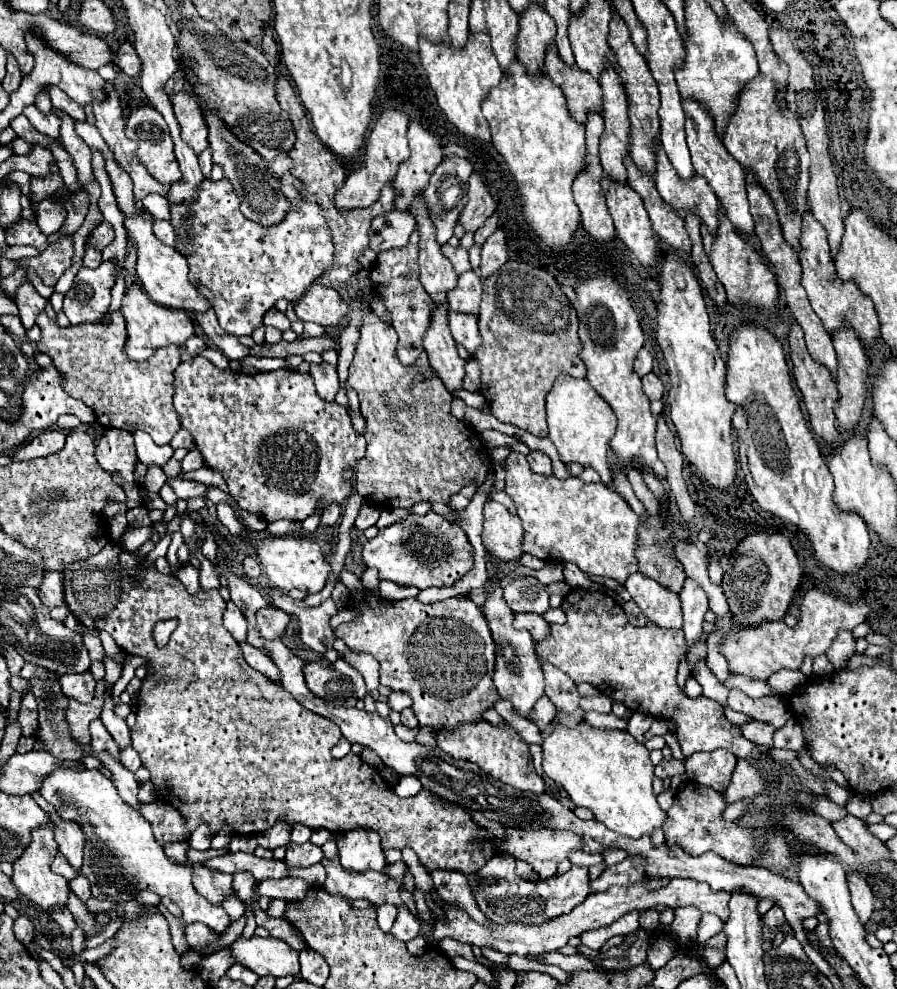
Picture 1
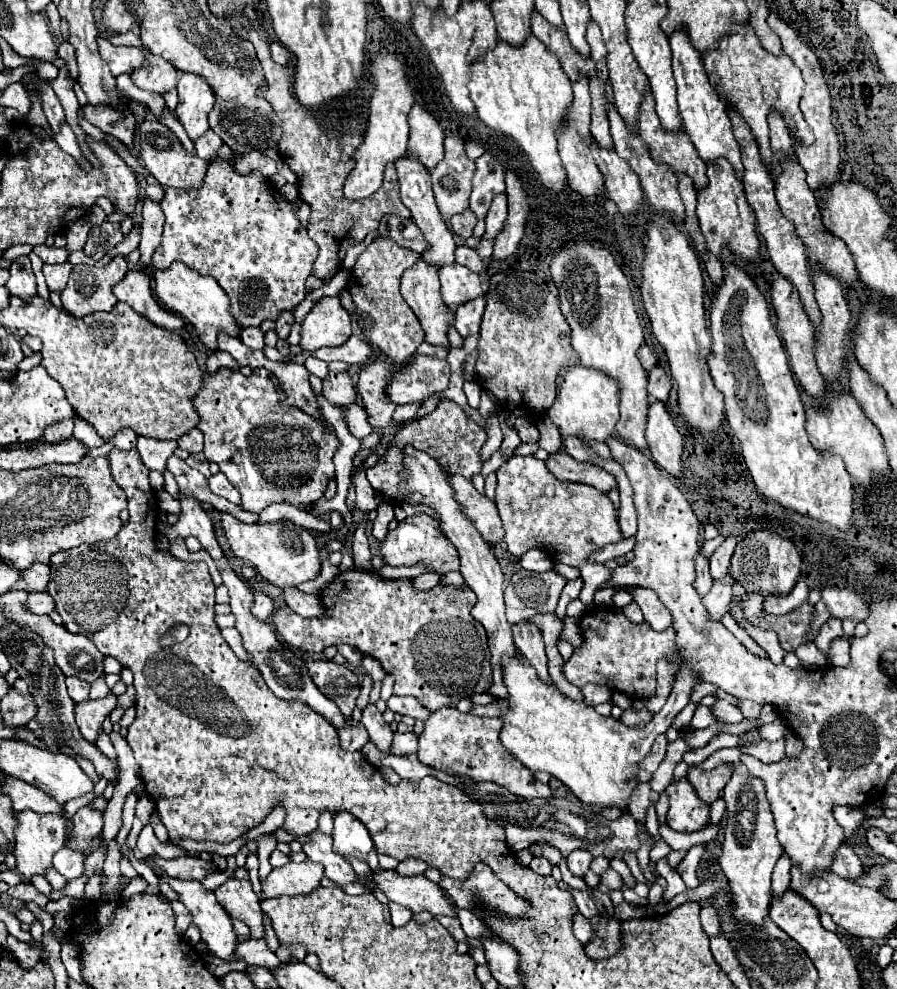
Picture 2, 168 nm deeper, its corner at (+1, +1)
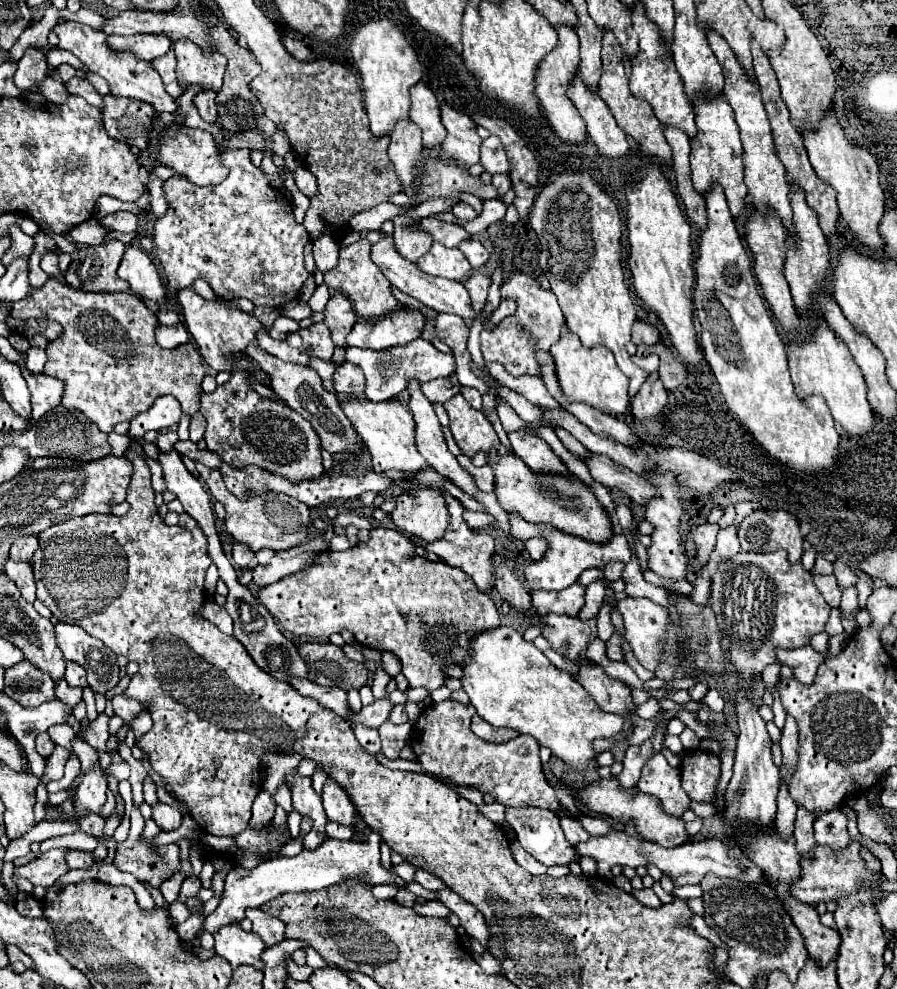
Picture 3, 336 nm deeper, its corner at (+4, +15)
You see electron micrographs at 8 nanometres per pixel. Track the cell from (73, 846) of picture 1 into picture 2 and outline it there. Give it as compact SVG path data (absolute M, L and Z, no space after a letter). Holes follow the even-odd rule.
M81 807L75 813L75 817L71 819L71 823L73 823L73 829L65 837L65 847L73 849L77 853L85 853L85 849L101 833L103 817L97 815L97 811L93 811L91 807Z

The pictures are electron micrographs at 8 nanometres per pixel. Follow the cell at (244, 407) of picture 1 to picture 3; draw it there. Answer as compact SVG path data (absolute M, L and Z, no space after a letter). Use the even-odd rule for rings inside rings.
M232 373L228 383L214 393L202 395L200 413L206 417L204 439L208 449L220 453L222 461L234 467L258 465L270 469L270 473L282 473L282 477L290 477L290 481L322 475L320 441L312 425L300 413L294 413L294 409L262 399L248 387L250 381L252 377L246 377L246 373Z

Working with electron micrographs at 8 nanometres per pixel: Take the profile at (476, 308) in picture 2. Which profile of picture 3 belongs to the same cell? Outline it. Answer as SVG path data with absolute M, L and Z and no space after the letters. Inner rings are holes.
M472 273L468 277L468 281L464 283L464 287L470 293L474 309L484 309L484 305L488 301L488 287L490 287L490 283L492 283L490 275L484 275L484 273Z

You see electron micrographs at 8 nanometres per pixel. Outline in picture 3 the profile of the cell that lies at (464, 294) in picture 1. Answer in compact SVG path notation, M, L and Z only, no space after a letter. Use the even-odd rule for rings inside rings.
M434 243L426 255L418 259L418 267L432 277L446 277L464 281L470 275L470 263L460 249L448 249L442 243Z

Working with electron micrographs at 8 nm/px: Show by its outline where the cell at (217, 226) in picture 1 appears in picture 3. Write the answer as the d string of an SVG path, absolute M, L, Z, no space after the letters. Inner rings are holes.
M248 149L222 153L220 159L230 169L230 175L220 185L198 187L186 181L186 177L182 175L174 175L164 181L168 211L164 217L156 219L152 237L168 285L180 291L184 287L190 287L196 279L204 279L224 301L246 297L254 305L280 309L300 293L308 277L308 271L304 267L304 245L310 241L310 235L304 225L298 225L294 221L290 201L266 181L264 173L258 167L252 165Z

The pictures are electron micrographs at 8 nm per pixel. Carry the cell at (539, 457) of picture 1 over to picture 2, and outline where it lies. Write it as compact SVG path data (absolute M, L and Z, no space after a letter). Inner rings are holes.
M561 451L549 455L545 459L545 465L547 465L549 473L557 475L557 479L561 479L561 481L585 483L585 485L597 487L603 493L617 487L615 477L611 473L607 473L605 469L595 467L595 465L587 465L587 463L579 463L573 457L569 457L567 453L561 453Z

